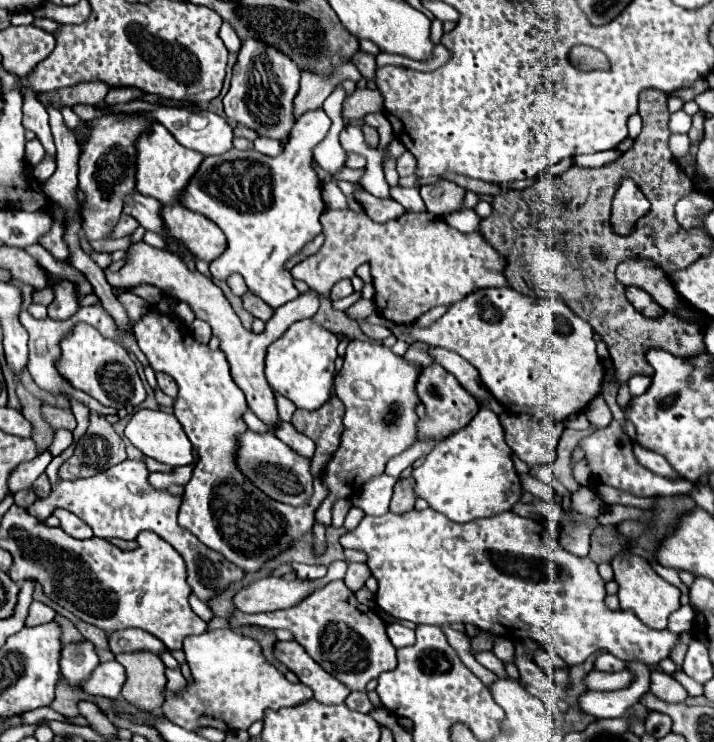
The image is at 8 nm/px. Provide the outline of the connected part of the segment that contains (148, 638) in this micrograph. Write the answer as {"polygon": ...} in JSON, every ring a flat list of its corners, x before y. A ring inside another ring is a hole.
{"polygon":[[127,628,125,632,111,632,107,634,109,636,109,646,111,646,111,652,113,654,133,654,133,652,153,652,157,656,161,656,163,652,167,652,165,644,155,638,153,634,149,632,141,632,141,630,131,630]]}

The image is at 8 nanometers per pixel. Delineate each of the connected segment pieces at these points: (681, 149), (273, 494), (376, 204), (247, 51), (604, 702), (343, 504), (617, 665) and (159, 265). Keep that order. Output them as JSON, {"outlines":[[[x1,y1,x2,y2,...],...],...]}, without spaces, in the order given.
{"outlines":[[[687,134,671,136,669,146,671,146,671,152,675,154,675,158,679,158,679,160,685,158,689,154,689,138,687,138]],[[247,430,245,434,241,434,241,444,243,444,243,448,239,448,241,470,259,490,263,490,269,498,291,506,303,506,309,502,309,498,313,496,313,474,309,458,291,450,273,432,257,434,253,430]],[[357,192,357,200,359,200,359,204,363,204,365,214,373,222,389,222,389,220,395,220,401,214,405,214,405,208,395,200,381,200,367,192]],[[245,40,233,68,231,88,223,98,227,118,255,130,259,136,267,136,279,142,289,138,291,128,295,126,297,118,293,114,295,106,293,100,299,92,299,78,301,72,287,56,281,56,275,48,261,44,257,40]],[[637,660,629,662,627,668,633,672,633,682,617,692,586,691,578,699,580,710,596,719,621,718,629,706,635,706,649,688,649,666]],[[344,498,335,502,332,509,331,524,334,527,338,527,338,528,343,526,345,517,351,507,352,507,352,503,350,498]],[[609,652,599,654,597,660,595,660,595,670,603,670,603,672,617,672,625,667,626,663,621,658,617,658,617,656,609,654]],[[143,240,141,242,135,242,127,248,127,256,123,258,125,260,125,266,117,272,117,274,107,274,107,280,113,288,119,288,119,286,141,286,141,284,151,284,155,288,159,288,163,294,171,296,173,300,177,302,185,302,191,306,191,310,195,312,195,318,201,318,205,320,211,330,213,330,213,336,219,338,221,342,221,350,223,354,227,356,227,362,231,366,231,376,235,380,235,384,245,392,245,398,247,398,247,404,249,408,269,426,273,428,277,422,279,422,279,416,277,416,277,408,275,408,275,396,273,396,273,390,269,386,269,382,265,380,265,374,263,374,263,360,265,360,265,352,267,348,277,340,281,338,287,328,297,322,297,320,303,320,303,318,311,318,317,308,319,308,319,298,317,298,317,292,309,292,309,294,301,294,299,298,279,306,273,314,273,318,267,322,265,330,261,334,253,334,251,330,245,330,239,316,235,314,235,310,231,308,231,304,227,302,227,298,223,296,221,288,217,288,209,278,205,278,203,274,195,272,195,270,189,270,185,266,185,262,169,252,169,250,157,250,149,244,145,244]]]}

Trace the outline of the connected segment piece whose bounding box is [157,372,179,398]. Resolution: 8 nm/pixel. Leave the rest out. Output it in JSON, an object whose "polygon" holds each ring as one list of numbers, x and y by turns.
{"polygon":[[157,372,157,384,159,384,159,388,161,388,165,394,169,394,171,398,175,398,177,392,179,392,177,384,173,384,173,378,171,378,171,376,165,376,163,372]]}

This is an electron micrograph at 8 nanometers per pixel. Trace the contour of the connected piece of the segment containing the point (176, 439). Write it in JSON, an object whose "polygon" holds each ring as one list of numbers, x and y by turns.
{"polygon":[[149,408,137,410,131,416,131,420,129,420,127,428,125,428,125,436,145,456,151,456,157,462,163,462,167,466,183,466,183,464,191,464,193,462,193,446,191,446,187,434,183,432,183,428,175,420,175,416,173,414,167,414,163,410,149,410]]}

